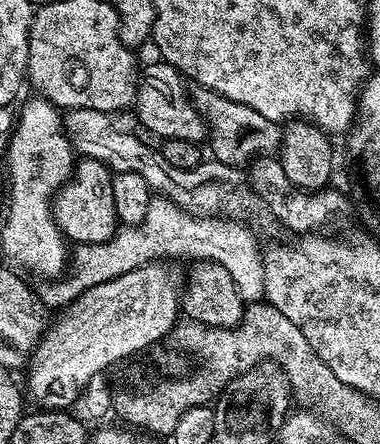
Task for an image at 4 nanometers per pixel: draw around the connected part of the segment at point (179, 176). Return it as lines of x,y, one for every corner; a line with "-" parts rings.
75,107
65,116
64,130
79,156
102,162
114,173
134,171
147,182
151,192
168,193
169,198
189,214
239,221
247,218
245,215
256,199
241,170
225,167
217,161
203,162
192,173
172,169
162,160
161,154
155,148
144,145
133,130
121,131
110,119
113,118
107,112
83,107

